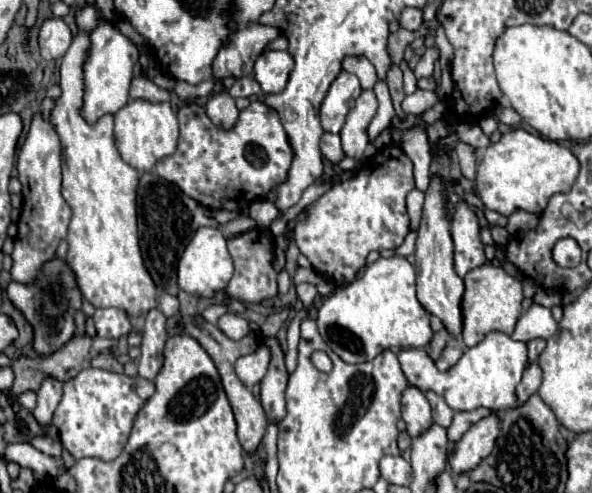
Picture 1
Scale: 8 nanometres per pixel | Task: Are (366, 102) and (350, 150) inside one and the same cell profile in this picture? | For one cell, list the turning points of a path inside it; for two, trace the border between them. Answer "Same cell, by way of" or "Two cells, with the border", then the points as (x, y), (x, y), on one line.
Same cell, by way of (349, 147)

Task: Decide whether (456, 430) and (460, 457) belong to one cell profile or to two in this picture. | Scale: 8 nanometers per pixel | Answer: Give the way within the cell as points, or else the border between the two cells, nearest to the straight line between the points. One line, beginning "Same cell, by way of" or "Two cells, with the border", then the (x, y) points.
Two cells, with the border (451, 445), (456, 444), (472, 425), (494, 413)

